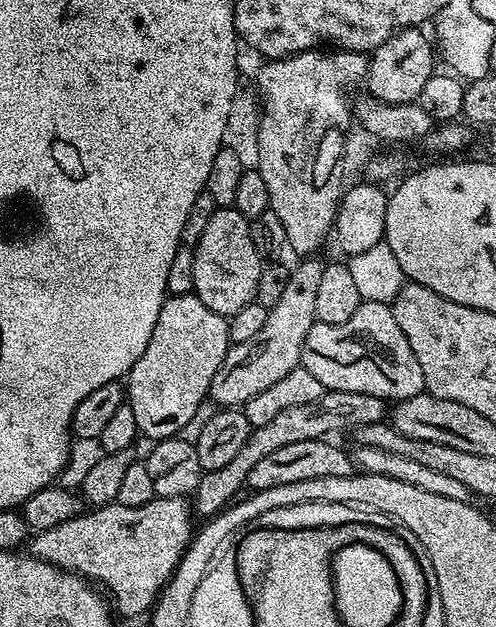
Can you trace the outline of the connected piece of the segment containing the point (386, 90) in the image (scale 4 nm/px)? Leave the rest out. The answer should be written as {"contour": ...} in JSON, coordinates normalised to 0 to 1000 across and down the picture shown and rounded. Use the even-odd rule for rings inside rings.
{"contour":[[[847,43],[808,45],[794,57],[780,61],[780,67],[772,67],[772,73],[758,77],[742,91],[740,129],[744,128],[744,140],[740,144],[756,158],[782,166],[831,166],[845,159],[849,145],[867,139],[865,126],[873,121],[873,80],[877,83],[877,70],[865,51],[861,54],[849,49],[857,48]]]}

